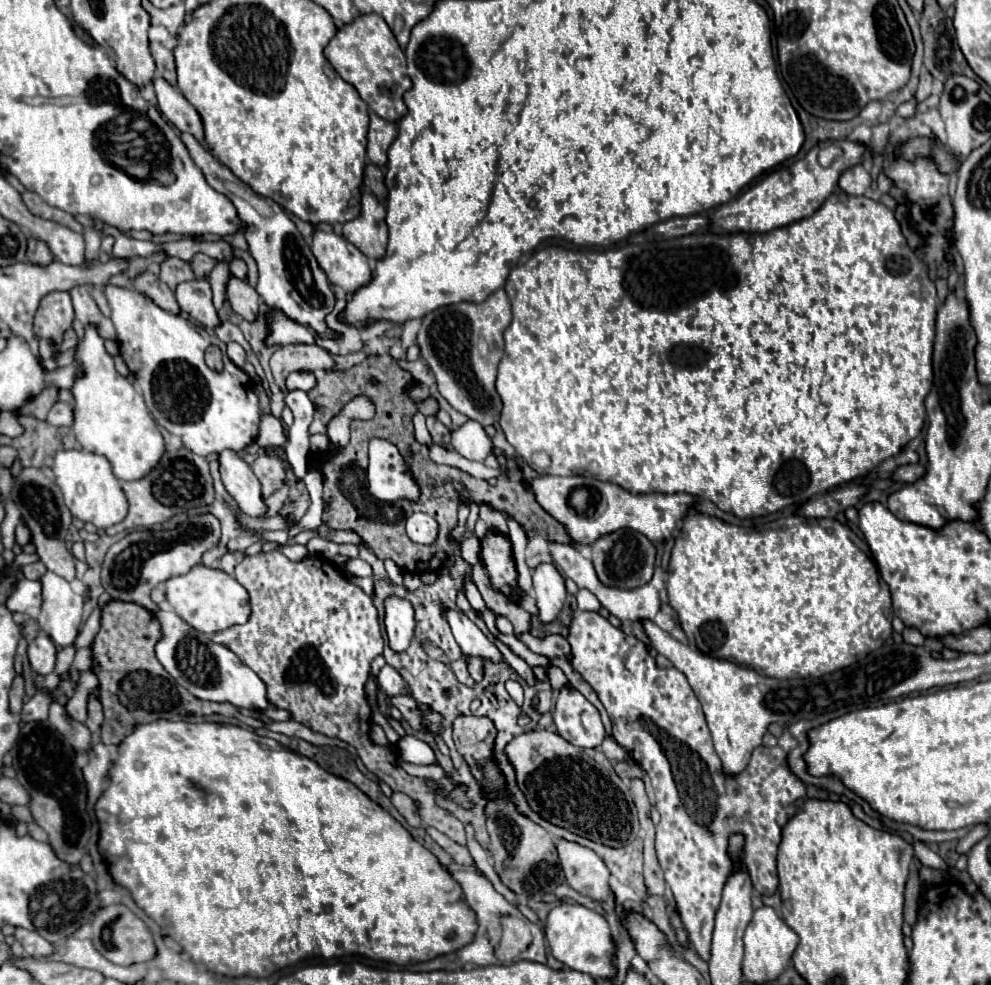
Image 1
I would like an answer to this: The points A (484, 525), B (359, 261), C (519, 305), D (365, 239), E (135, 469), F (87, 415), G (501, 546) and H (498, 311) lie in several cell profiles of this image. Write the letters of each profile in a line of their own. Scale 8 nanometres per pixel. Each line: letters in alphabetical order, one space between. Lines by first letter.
A
B
C
D
E F
G
H

